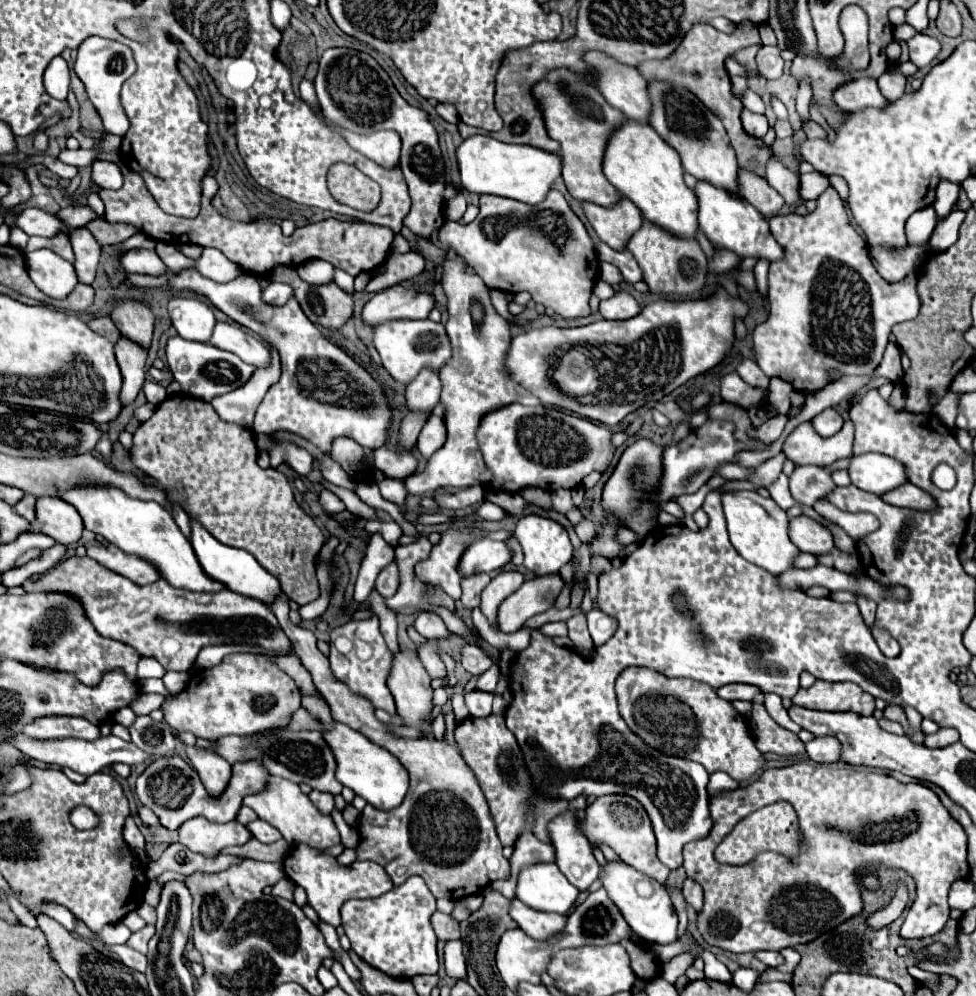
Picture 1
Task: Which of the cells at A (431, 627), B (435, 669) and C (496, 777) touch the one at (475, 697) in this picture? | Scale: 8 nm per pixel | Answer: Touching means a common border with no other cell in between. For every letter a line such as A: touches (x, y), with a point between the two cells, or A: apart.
A: apart
B: apart
C: touches (480, 717)

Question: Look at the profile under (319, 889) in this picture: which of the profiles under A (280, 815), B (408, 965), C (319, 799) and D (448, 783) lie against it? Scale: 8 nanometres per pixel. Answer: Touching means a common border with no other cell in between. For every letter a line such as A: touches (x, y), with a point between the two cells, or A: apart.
A: touches (308, 845)
B: touches (361, 898)
C: apart
D: touches (382, 867)

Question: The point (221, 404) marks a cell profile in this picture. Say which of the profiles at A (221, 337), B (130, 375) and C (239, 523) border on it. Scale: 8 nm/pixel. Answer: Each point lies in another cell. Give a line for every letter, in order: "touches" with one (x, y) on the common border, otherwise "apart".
A: touches (268, 362)
B: apart
C: touches (227, 421)

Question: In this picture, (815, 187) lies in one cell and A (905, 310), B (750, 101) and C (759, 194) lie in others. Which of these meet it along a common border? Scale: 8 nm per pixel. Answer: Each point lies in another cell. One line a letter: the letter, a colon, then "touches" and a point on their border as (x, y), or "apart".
A: touches (822, 193)
B: apart
C: apart

